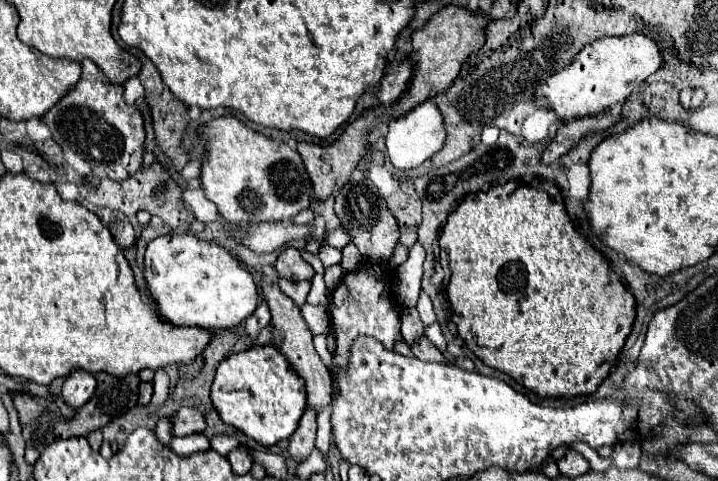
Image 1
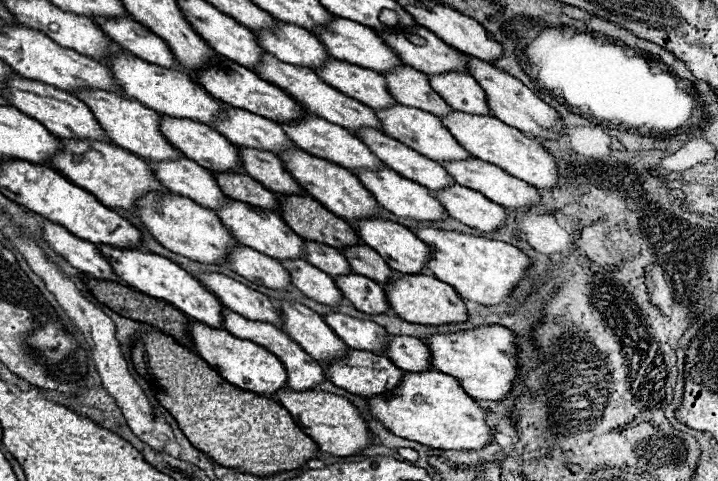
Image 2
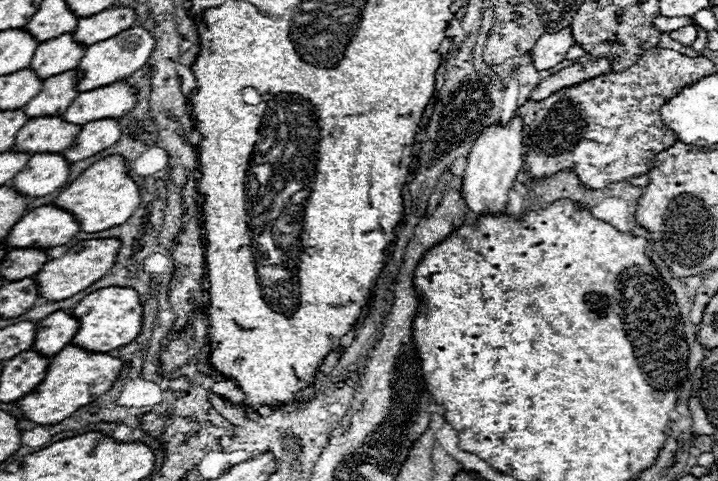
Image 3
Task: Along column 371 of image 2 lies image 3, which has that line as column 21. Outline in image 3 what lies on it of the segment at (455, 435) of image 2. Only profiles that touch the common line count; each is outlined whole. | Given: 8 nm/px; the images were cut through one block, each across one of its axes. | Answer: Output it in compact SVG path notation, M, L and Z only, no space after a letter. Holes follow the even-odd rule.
M68 344L62 352L50 358L46 378L32 392L18 400L20 410L24 418L34 420L36 424L42 426L58 424L78 408L94 402L98 396L108 392L108 388L112 388L112 384L120 376L120 370L122 370L120 358L114 358L106 352L88 352L80 346Z

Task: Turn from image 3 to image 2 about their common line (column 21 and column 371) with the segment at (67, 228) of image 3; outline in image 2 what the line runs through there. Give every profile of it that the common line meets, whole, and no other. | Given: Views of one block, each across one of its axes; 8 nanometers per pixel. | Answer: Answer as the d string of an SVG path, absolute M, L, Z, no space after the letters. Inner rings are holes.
M368 218L354 222L360 240L376 250L392 270L402 274L422 274L426 262L432 258L432 250L412 230L402 224Z

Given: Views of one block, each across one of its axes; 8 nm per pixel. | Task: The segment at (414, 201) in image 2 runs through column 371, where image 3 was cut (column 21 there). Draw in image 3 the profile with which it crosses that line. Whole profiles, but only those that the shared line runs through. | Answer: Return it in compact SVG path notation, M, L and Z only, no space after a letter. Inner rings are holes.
M60 152L32 154L26 168L14 176L12 186L28 198L38 198L58 190L70 174L70 162Z

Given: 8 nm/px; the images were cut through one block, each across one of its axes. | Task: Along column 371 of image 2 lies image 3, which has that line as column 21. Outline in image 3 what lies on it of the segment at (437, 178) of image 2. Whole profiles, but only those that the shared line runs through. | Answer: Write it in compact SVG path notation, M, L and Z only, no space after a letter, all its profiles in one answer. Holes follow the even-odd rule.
M40 116L28 120L18 132L14 150L26 152L62 152L78 136L80 126L62 120L60 116Z

